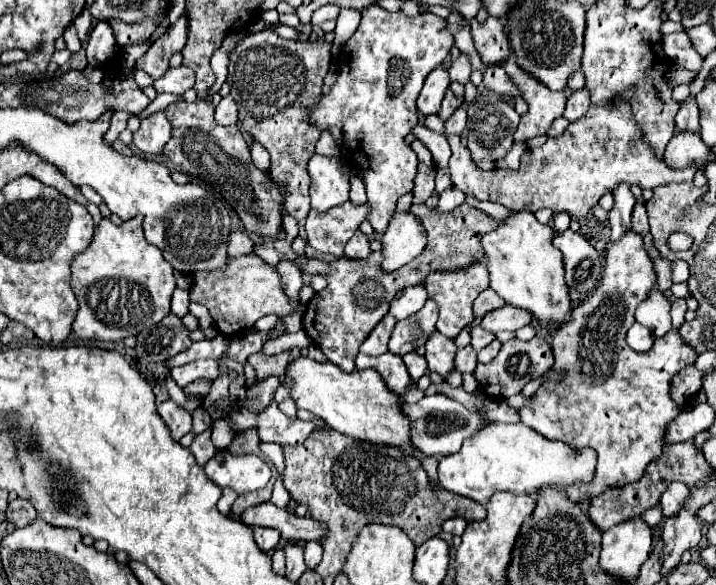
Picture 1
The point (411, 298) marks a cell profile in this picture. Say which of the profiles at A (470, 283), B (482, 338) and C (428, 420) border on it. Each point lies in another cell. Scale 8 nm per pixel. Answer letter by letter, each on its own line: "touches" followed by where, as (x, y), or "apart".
A: touches (425, 290)
B: apart
C: apart

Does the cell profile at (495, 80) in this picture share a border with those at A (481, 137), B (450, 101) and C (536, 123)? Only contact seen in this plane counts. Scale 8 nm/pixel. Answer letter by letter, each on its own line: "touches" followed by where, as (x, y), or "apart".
A: touches (498, 93)
B: apart
C: touches (511, 79)

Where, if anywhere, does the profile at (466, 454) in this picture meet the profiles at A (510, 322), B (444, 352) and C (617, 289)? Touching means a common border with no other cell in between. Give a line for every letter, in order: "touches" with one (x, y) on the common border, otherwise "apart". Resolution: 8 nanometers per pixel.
A: apart
B: apart
C: touches (571, 448)

